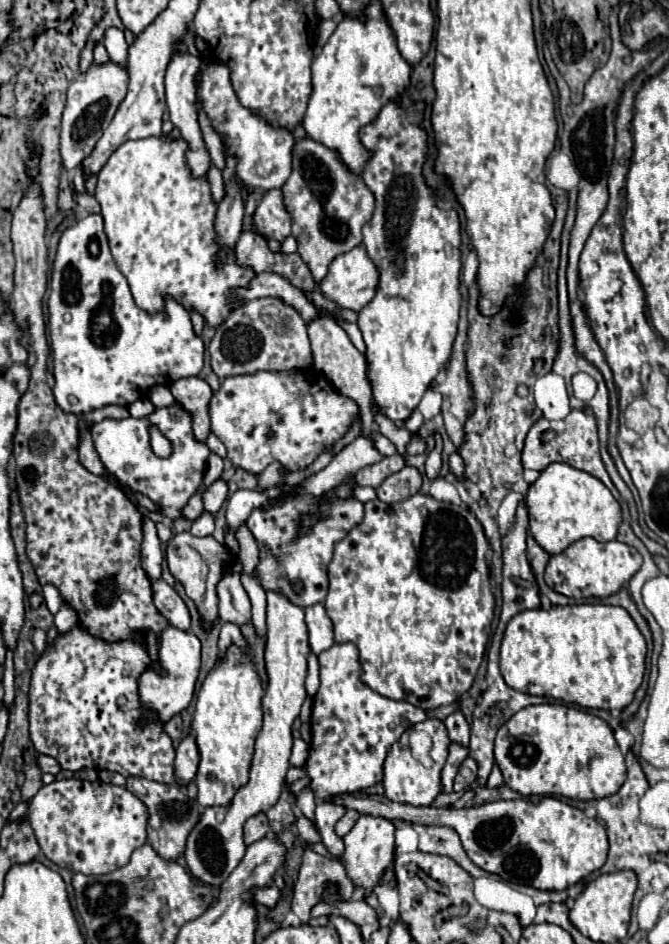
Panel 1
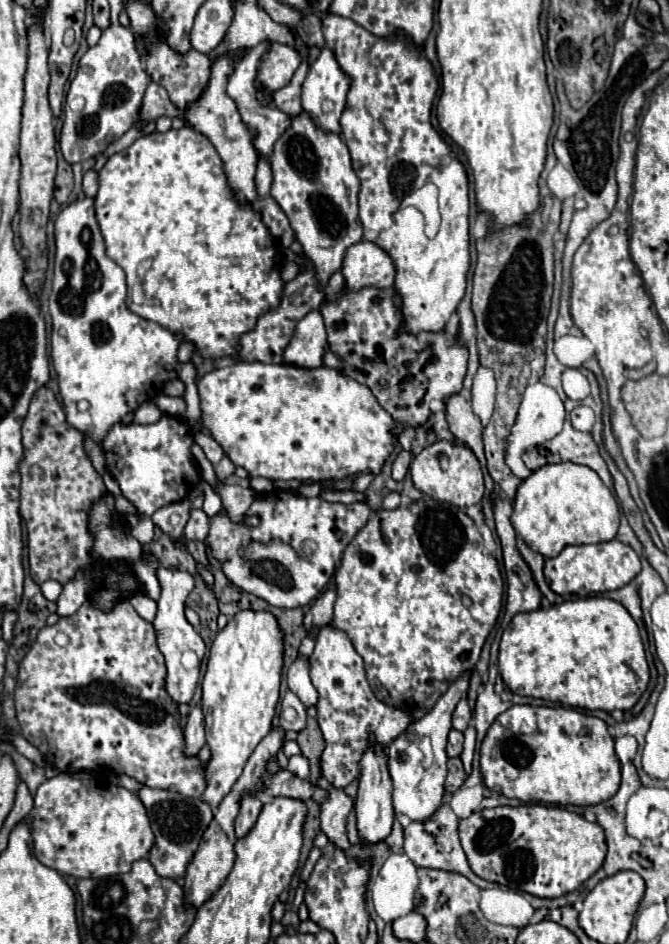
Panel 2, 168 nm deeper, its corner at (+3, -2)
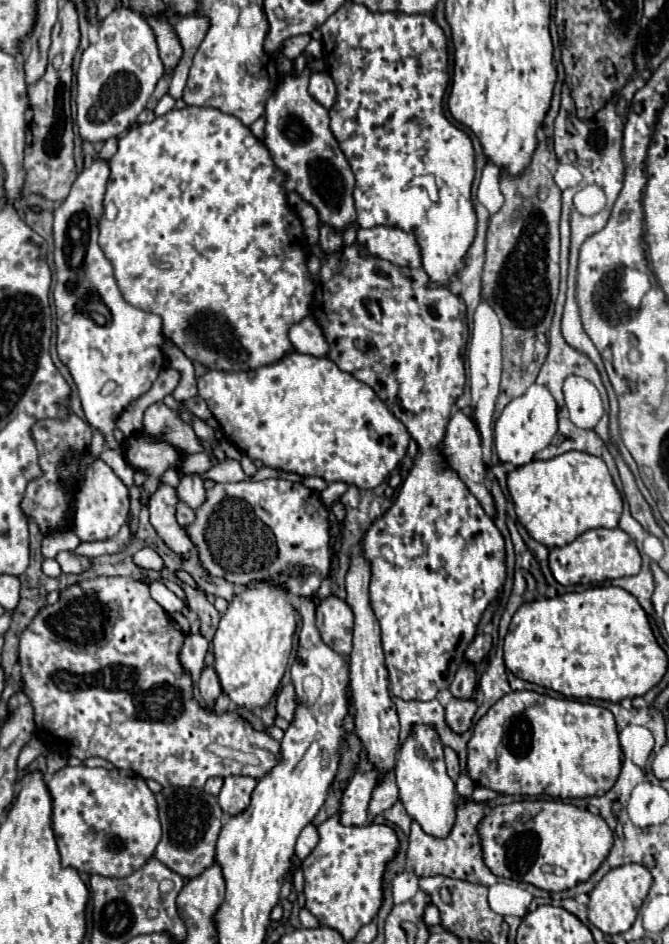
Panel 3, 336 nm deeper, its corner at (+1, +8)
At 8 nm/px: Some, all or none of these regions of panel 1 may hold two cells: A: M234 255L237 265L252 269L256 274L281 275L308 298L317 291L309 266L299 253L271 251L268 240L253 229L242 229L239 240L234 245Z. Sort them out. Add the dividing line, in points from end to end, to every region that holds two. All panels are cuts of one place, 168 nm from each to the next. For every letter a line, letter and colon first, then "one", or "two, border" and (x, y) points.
A: one

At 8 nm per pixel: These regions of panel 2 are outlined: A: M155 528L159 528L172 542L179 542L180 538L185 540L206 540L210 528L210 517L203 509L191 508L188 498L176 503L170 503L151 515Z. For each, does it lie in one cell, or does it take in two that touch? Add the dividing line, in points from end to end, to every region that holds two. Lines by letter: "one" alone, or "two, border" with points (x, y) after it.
A: two, border (191, 508), (189, 510), (189, 518), (183, 529), (183, 537)

